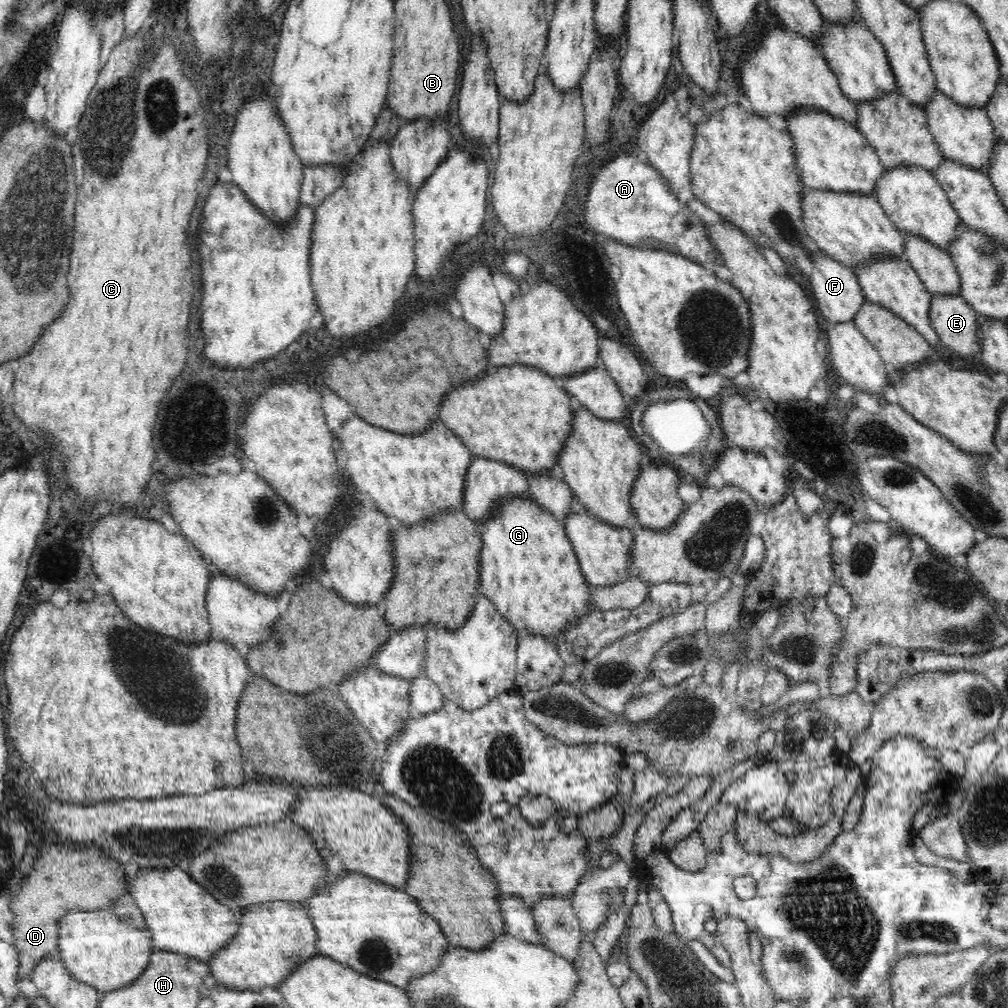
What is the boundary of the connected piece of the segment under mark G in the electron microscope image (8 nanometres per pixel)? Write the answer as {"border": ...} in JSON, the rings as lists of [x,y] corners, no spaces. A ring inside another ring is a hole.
{"border":[[[528,497],[504,499],[491,515],[484,524],[477,525],[482,539],[479,592],[494,603],[502,618],[512,623],[517,631],[540,634],[548,640],[552,635],[563,633],[591,610],[598,609],[593,605],[589,593],[591,587],[583,577],[578,557],[561,520]]]}

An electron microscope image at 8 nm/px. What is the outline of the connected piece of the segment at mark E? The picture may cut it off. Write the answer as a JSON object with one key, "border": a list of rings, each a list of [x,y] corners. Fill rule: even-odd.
{"border":[[[952,294],[932,295],[929,317],[934,332],[949,350],[980,360],[978,314],[964,298]]]}

